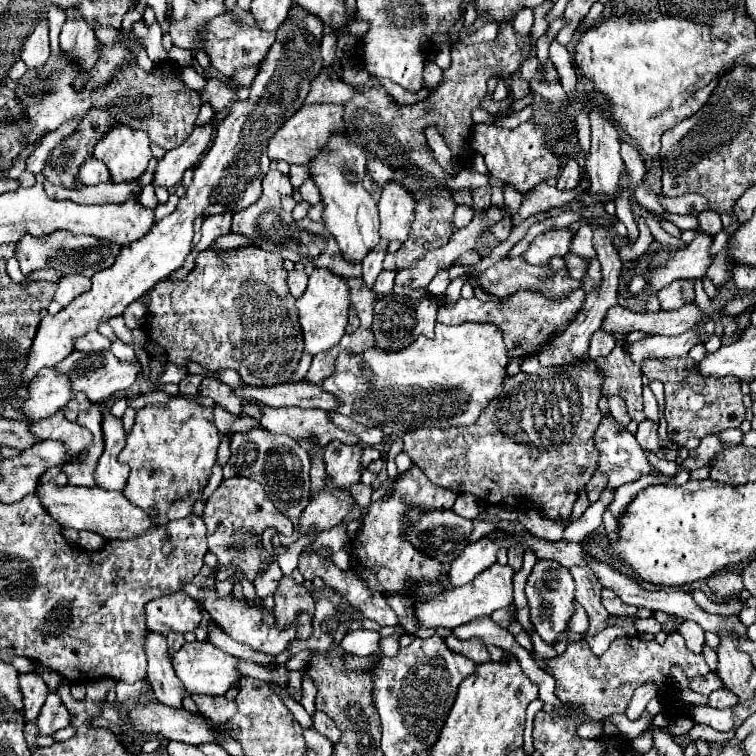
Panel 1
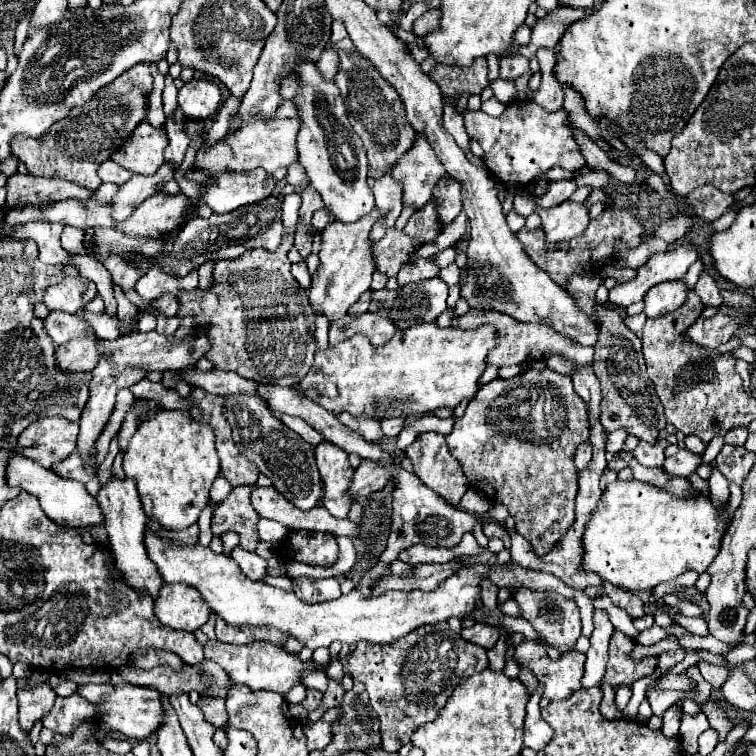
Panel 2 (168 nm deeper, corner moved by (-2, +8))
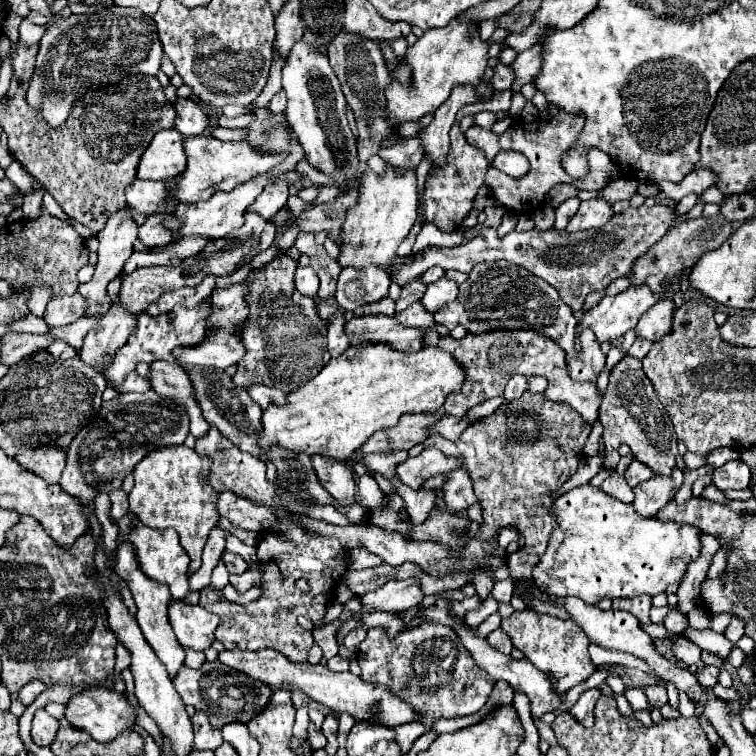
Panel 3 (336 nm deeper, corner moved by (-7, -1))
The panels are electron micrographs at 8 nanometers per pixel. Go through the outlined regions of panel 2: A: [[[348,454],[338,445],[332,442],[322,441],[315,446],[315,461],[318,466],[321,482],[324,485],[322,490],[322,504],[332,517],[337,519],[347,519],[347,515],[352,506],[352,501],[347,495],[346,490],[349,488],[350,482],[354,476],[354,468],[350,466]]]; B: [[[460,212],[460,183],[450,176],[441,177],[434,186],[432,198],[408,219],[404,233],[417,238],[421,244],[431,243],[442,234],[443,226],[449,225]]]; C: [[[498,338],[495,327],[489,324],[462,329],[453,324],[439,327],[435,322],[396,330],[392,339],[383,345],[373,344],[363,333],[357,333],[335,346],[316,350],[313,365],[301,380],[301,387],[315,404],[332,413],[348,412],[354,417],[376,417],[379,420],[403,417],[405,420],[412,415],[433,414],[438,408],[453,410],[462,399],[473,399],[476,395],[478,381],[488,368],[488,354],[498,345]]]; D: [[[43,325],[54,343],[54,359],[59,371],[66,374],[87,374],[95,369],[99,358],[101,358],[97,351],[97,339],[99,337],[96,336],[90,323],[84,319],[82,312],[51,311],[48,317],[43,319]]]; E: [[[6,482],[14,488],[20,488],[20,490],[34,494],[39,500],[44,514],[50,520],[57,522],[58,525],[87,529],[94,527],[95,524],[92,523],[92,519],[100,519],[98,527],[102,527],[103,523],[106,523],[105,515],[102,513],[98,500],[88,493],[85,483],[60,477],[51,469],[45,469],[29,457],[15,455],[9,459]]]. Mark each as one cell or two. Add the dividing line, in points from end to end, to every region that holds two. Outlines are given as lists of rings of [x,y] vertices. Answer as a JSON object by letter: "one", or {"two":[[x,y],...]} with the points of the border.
{"A":"one","B":{"two":[[432,198],[435,200],[438,218],[443,225]]},"C":"one","D":{"two":[[95,334],[75,337],[55,346]]},"E":"one"}

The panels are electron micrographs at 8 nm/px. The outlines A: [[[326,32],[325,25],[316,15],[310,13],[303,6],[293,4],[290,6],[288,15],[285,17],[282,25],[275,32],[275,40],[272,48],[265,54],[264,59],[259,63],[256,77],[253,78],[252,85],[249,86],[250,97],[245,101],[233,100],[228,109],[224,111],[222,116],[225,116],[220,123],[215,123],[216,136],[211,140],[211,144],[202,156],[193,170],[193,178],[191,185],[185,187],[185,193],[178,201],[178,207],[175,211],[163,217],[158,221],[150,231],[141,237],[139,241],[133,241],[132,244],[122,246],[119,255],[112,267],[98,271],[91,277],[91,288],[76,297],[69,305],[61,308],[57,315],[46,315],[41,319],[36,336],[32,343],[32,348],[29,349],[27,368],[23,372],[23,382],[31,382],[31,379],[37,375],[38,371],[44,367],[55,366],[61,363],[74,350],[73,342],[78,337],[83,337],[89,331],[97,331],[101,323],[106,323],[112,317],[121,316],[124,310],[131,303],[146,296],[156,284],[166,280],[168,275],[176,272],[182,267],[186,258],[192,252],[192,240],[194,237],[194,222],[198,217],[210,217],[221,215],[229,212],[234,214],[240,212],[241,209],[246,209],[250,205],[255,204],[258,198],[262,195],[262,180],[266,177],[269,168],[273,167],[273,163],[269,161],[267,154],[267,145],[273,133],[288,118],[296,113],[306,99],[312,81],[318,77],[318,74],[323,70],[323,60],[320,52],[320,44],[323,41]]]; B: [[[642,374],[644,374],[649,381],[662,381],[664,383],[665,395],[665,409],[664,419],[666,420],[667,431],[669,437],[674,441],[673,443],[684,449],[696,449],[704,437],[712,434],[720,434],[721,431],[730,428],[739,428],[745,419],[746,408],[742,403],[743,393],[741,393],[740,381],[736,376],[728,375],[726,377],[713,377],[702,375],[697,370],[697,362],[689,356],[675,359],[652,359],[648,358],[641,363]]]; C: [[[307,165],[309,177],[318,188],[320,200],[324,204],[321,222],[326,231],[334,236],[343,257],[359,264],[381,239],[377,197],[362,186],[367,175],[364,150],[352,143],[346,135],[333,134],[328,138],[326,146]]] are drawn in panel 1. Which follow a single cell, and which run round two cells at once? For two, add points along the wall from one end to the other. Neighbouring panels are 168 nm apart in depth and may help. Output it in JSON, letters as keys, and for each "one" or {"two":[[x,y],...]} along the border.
{"A":"one","B":"one","C":"one"}

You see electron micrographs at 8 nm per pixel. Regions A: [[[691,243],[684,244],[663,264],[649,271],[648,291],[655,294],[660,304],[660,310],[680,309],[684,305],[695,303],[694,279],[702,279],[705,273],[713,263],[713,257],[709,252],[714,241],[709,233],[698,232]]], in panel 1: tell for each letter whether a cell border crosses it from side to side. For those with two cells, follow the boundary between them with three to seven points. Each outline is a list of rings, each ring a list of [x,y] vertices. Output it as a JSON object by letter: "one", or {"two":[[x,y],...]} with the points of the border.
{"A":{"two":[[692,281],[688,279],[672,280],[655,294]]}}

